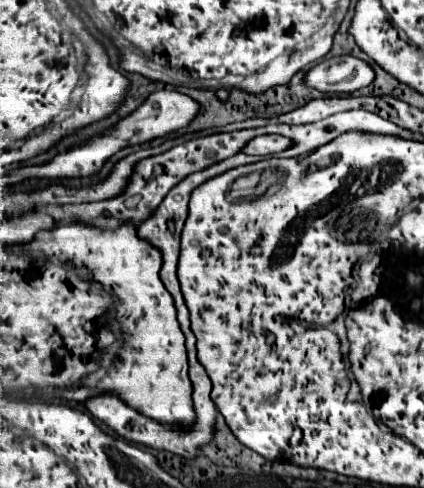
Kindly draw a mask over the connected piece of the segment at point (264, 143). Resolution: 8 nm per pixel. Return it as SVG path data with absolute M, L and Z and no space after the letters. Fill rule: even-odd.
M268 134L268 136L256 136L244 148L244 154L264 154L264 156L270 156L270 154L284 152L288 148L292 148L292 140L290 138L284 138L284 136L278 136L278 134Z

